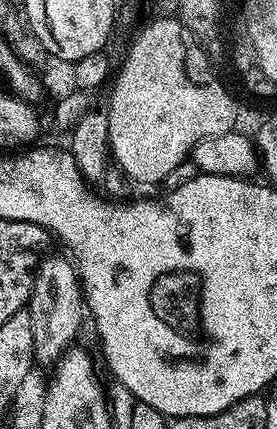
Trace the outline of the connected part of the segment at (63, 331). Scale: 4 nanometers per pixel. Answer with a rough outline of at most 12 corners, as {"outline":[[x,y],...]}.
{"outline":[[37,260],[28,310],[35,364],[53,365],[84,319],[75,264]]}

